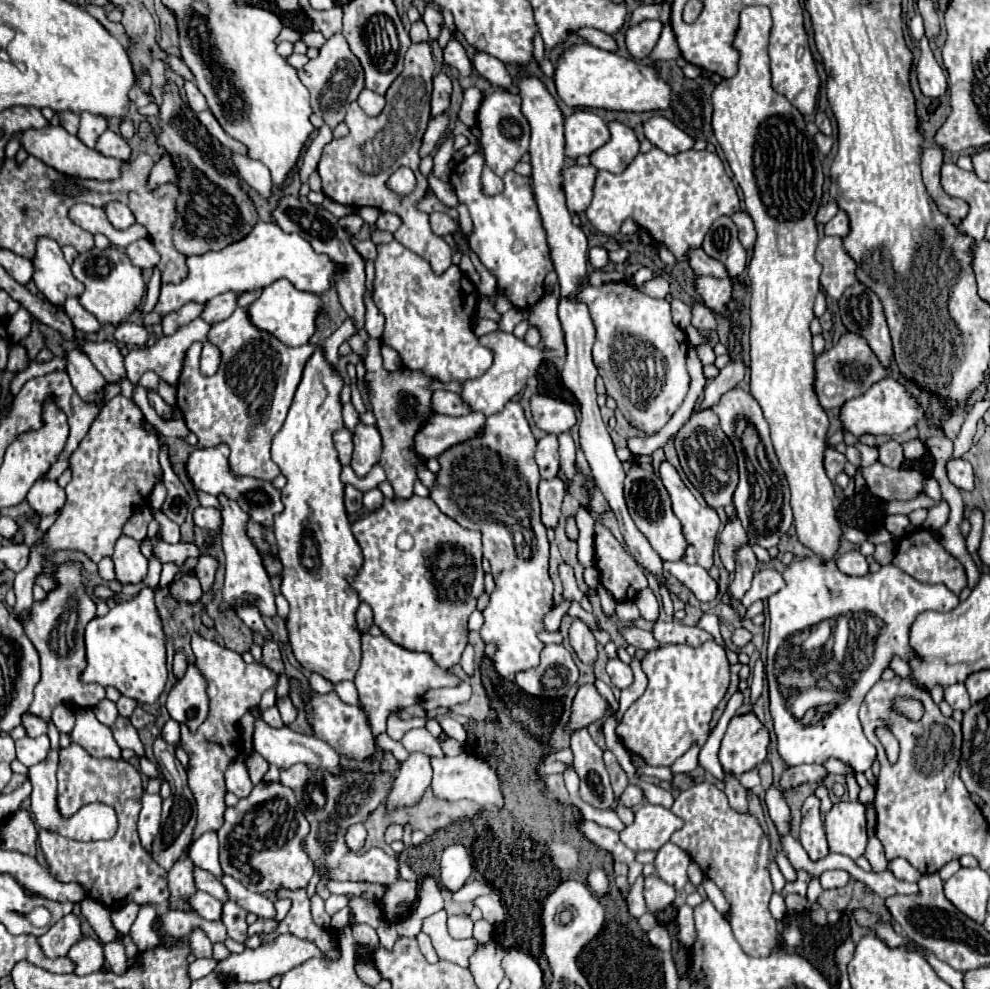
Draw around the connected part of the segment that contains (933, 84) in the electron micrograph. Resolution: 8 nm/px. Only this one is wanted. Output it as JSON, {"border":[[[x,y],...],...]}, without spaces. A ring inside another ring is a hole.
{"border":[[[926,36],[920,40],[920,48],[922,48],[922,56],[920,56],[918,66],[916,66],[920,90],[924,96],[938,98],[946,92],[946,74],[938,66],[938,62],[930,50],[930,40]]]}

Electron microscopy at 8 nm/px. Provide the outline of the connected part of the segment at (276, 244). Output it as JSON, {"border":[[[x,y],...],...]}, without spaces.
{"border":[[[262,220],[256,222],[256,226],[248,236],[244,236],[234,244],[228,244],[218,252],[210,250],[202,256],[188,256],[186,266],[188,274],[184,280],[180,280],[178,284],[160,286],[160,298],[156,306],[148,314],[144,314],[144,326],[160,324],[166,314],[180,310],[186,302],[204,304],[206,300],[222,292],[238,292],[238,294],[258,292],[280,278],[290,280],[292,286],[298,290],[322,294],[330,288],[332,274],[338,270],[338,266],[330,262],[328,256],[314,252],[312,246],[302,236],[284,234],[276,224]]]}

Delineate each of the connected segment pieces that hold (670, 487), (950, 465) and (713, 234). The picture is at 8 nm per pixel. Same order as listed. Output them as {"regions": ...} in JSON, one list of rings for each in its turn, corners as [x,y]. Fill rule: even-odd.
{"regions":[[[[662,460],[660,462],[658,472],[660,472],[660,478],[664,482],[664,488],[668,490],[668,496],[670,496],[670,502],[672,502],[672,510],[678,516],[678,520],[682,524],[682,534],[686,538],[686,552],[684,552],[684,558],[682,560],[686,564],[698,564],[698,566],[710,570],[712,564],[714,564],[712,562],[712,554],[714,554],[714,546],[716,546],[716,534],[718,534],[718,528],[720,528],[718,514],[712,508],[708,508],[708,506],[700,506],[700,502],[686,488],[686,484],[678,476],[676,468],[668,460]]],[[[950,458],[946,462],[946,472],[948,478],[954,486],[958,486],[960,490],[972,490],[974,488],[974,472],[970,462],[962,460],[962,458]]],[[[720,216],[710,226],[704,244],[704,252],[722,262],[728,276],[736,278],[746,268],[746,250],[738,240],[738,230],[728,216]]]]}

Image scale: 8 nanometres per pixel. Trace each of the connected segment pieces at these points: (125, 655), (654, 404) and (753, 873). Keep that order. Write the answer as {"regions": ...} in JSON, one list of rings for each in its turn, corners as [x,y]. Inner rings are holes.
{"regions":[[[[142,588],[142,592],[132,598],[110,608],[106,616],[96,616],[86,626],[86,668],[80,674],[84,684],[100,684],[104,688],[114,686],[122,696],[136,700],[138,704],[154,704],[166,686],[166,648],[164,648],[164,632],[154,606],[154,590]]],[[[608,282],[602,286],[584,286],[572,296],[576,302],[586,302],[592,318],[596,318],[596,368],[602,376],[608,396],[612,396],[624,418],[646,434],[656,434],[680,408],[690,388],[690,374],[686,370],[686,334],[670,316],[666,300],[654,300],[624,282]]],[[[698,782],[692,788],[680,792],[670,810],[684,820],[682,830],[674,832],[670,840],[680,846],[692,858],[692,862],[696,862],[700,870],[724,892],[732,908],[730,926],[742,950],[750,956],[782,952],[778,946],[778,924],[768,910],[772,896],[768,872],[770,842],[758,820],[748,812],[740,814],[730,808],[726,794],[708,782]]]]}

